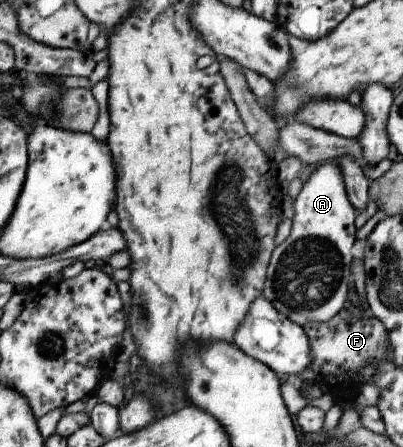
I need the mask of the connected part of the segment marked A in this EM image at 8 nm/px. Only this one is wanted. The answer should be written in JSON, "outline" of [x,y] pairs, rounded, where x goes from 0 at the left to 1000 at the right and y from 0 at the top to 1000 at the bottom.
{"outline":[[[811,360],[792,369],[730,447],[730,485],[722,492],[717,532],[680,555],[660,604],[653,664],[663,676],[672,676],[672,685],[695,705],[742,729],[757,729],[769,720],[816,720],[854,691],[868,655],[873,588],[881,584],[871,555],[883,541],[886,483],[886,470],[866,452],[839,365]]]}

